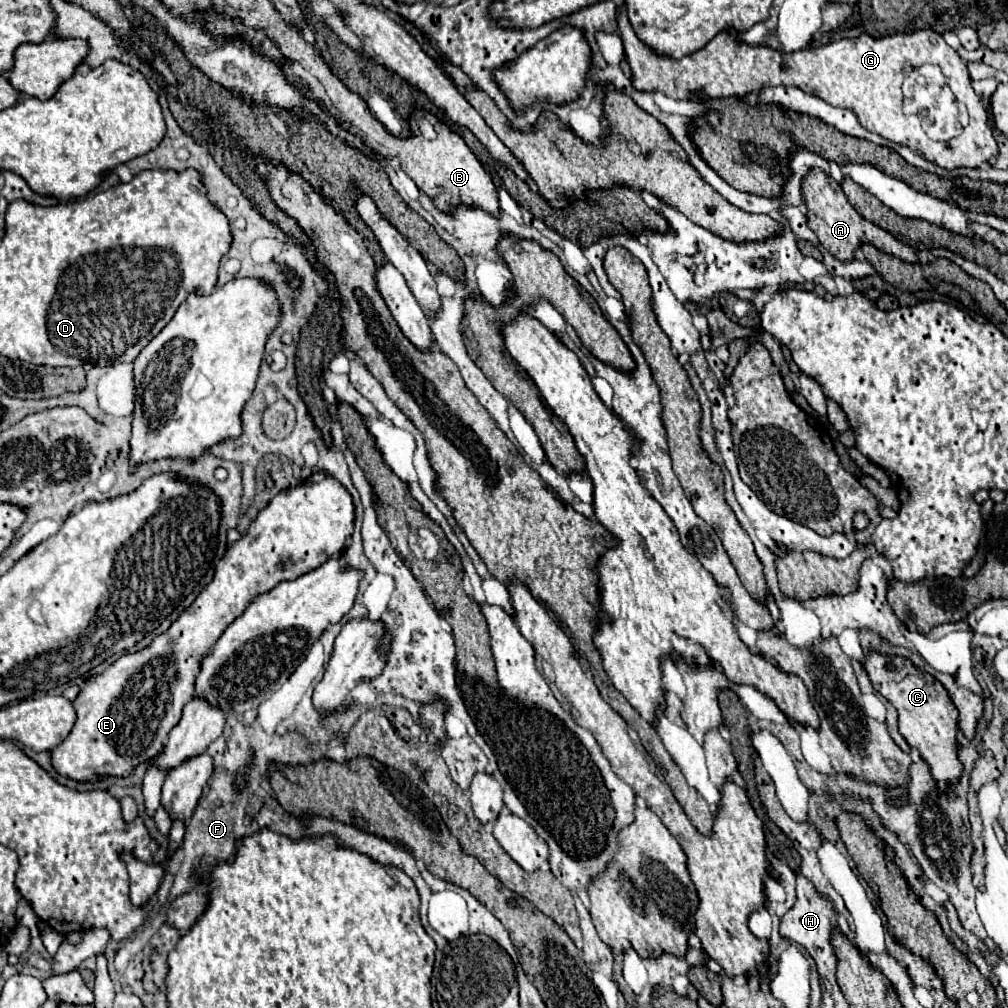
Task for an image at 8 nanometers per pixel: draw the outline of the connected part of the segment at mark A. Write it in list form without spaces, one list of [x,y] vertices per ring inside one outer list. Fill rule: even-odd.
[[[818,169],[810,171],[808,177],[802,183],[802,193],[804,193],[806,207],[808,207],[808,225],[810,225],[810,229],[820,239],[822,247],[826,251],[830,251],[838,261],[842,261],[842,263],[852,261],[856,249],[860,249],[864,243],[870,243],[876,249],[880,249],[880,251],[884,251],[884,253],[888,253],[892,257],[898,257],[898,259],[902,259],[906,263],[920,263],[920,257],[912,247],[900,243],[888,231],[880,229],[878,225],[874,225],[874,223],[866,221],[864,217],[860,217],[858,211],[848,203],[842,187],[832,177],[828,177],[826,173],[822,173]]]

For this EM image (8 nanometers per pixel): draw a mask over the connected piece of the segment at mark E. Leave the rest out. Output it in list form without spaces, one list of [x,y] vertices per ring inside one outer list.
[[[326,477],[318,483],[302,483],[290,487],[288,491],[280,491],[268,507],[264,507],[248,533],[236,541],[226,555],[216,565],[216,575],[210,585],[202,589],[192,607],[182,611],[182,615],[172,623],[172,627],[156,637],[146,649],[136,653],[126,653],[116,659],[104,673],[90,677],[78,697],[74,699],[76,707],[76,725],[70,735],[52,749],[52,765],[60,775],[66,775],[76,781],[94,779],[96,775],[128,775],[136,765],[146,759],[156,757],[164,743],[168,741],[168,733],[182,717],[184,705],[194,697],[194,681],[200,671],[200,659],[212,651],[224,629],[244,613],[244,609],[254,601],[254,597],[274,589],[282,581],[292,581],[304,573],[318,569],[326,563],[334,553],[342,551],[346,539],[354,531],[354,501],[350,493],[342,487],[334,477]]]

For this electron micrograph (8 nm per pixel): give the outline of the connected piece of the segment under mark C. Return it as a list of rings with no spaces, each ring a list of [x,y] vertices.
[[[868,653],[864,669],[874,685],[900,715],[900,733],[906,743],[920,751],[922,759],[930,765],[932,777],[940,783],[940,791],[946,791],[960,779],[962,761],[958,759],[958,709],[948,697],[944,685],[922,669],[918,669],[910,659],[904,657],[884,657],[880,653]]]

